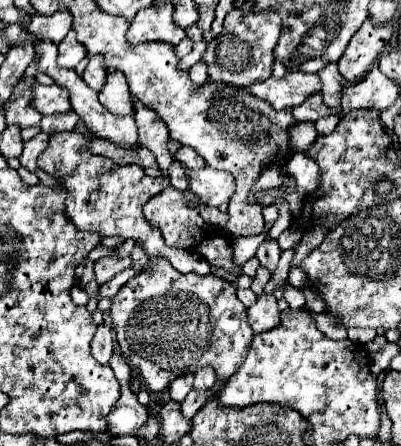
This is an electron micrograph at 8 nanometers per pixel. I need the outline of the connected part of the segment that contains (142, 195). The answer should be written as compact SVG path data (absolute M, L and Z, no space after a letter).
M78 123L74 131L56 133L50 137L48 147L38 157L38 167L46 173L62 179L62 183L68 189L66 199L66 215L80 231L92 231L100 233L102 237L122 237L122 239L134 239L138 245L142 245L148 253L148 257L160 255L166 257L180 273L198 273L198 275L210 275L216 273L214 267L198 253L172 249L160 239L160 233L148 227L148 221L142 215L142 207L158 193L162 193L166 187L170 187L168 177L148 177L140 165L116 165L110 159L96 157L88 151L90 141L94 135L84 127L84 123Z

